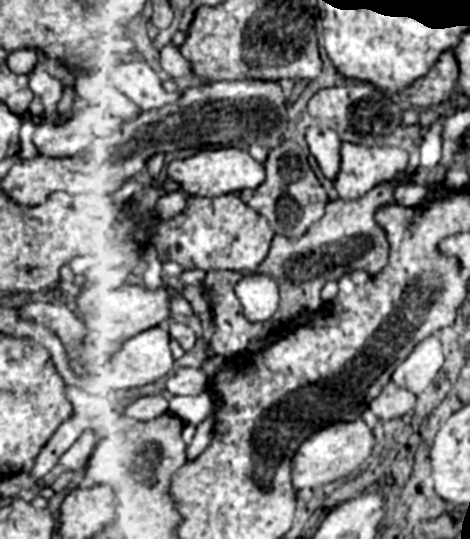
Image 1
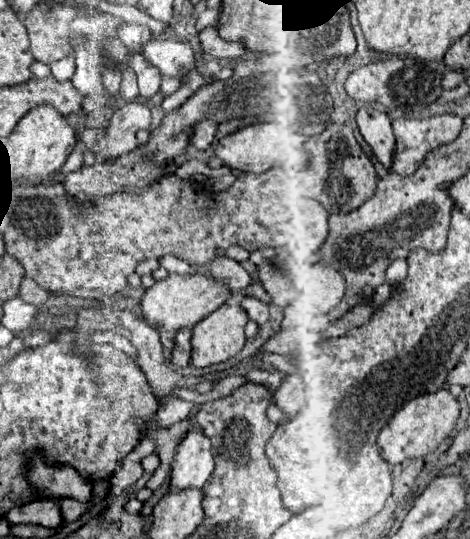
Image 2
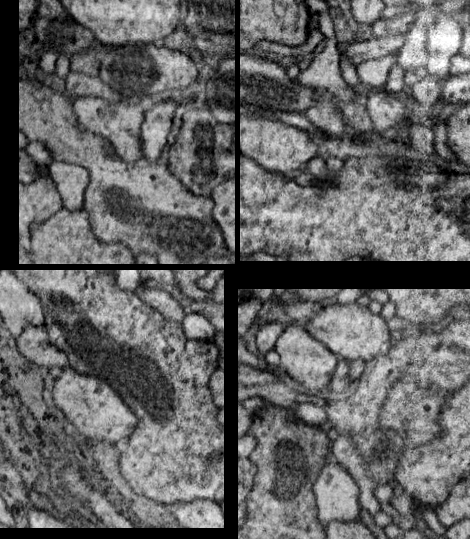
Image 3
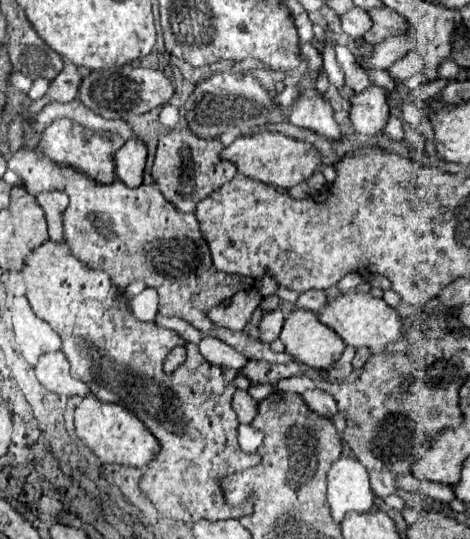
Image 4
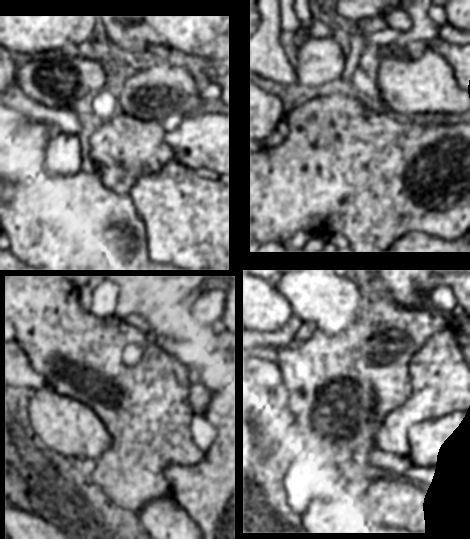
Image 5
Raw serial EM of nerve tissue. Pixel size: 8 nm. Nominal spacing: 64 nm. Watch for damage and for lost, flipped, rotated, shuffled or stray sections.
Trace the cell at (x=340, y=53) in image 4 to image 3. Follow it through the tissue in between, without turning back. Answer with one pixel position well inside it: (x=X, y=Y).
(x=375, y=73)

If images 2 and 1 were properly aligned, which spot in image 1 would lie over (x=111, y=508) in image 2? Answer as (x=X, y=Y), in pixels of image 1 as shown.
(x=15, y=500)

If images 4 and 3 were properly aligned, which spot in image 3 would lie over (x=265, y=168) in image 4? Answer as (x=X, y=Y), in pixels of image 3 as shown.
(x=271, y=149)

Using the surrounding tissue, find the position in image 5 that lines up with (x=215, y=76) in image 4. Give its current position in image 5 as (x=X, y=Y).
(x=150, y=65)

